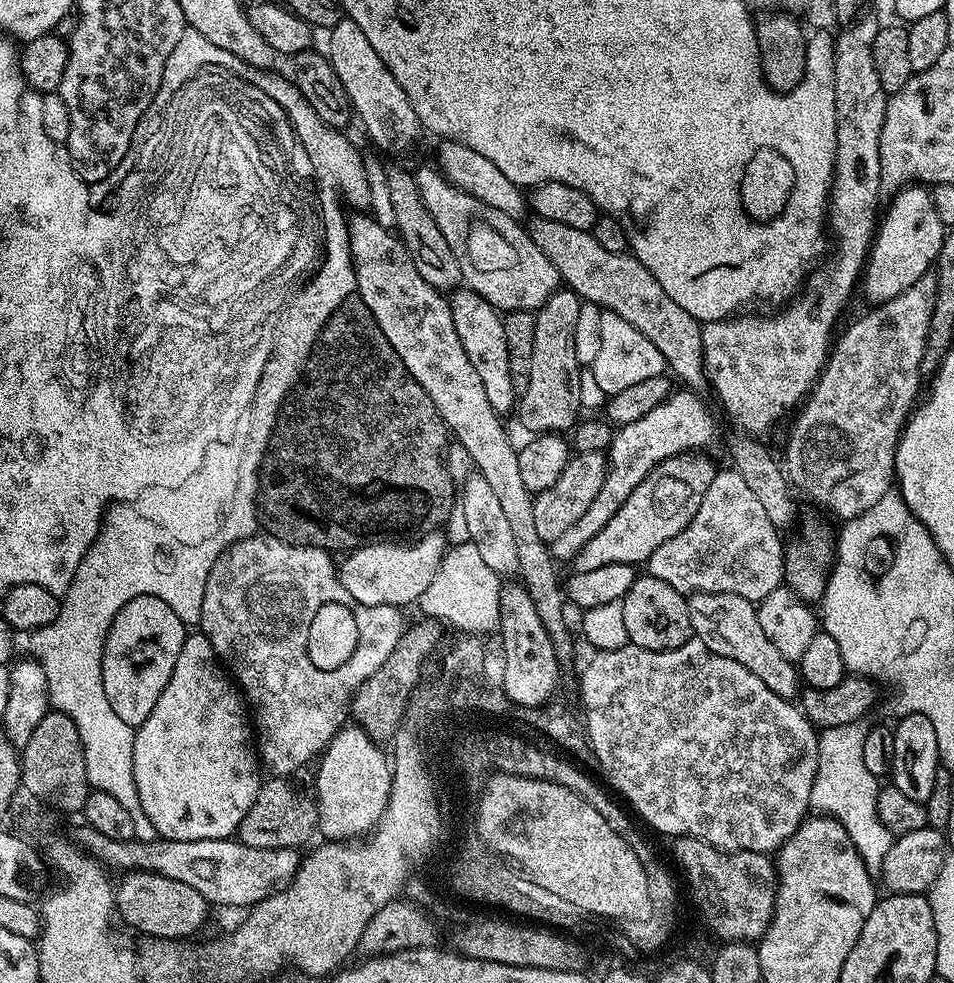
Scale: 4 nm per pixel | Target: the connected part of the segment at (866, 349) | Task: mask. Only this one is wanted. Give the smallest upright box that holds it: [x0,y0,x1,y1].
[782,275,935,521]

